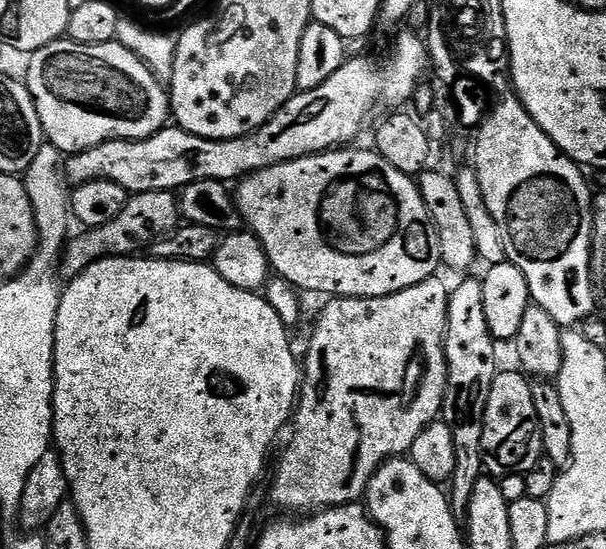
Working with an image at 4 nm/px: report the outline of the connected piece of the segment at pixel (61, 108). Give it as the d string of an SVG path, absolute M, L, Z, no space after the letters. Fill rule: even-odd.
M59 40L29 55L30 67L24 81L36 104L45 141L63 155L79 154L82 150L96 148L108 140L147 138L163 129L171 121L170 96L167 87L147 68L142 59L121 42L108 44L76 44Z

